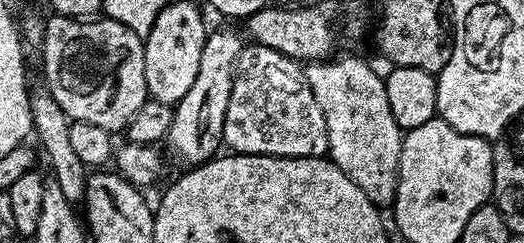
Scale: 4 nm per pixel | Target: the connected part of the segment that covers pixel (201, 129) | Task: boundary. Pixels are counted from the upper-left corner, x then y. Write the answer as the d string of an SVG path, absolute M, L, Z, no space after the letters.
M220 28L209 31L206 42L202 46L202 58L198 65L198 75L187 92L186 98L182 98L175 104L176 114L174 122L170 124L170 130L166 137L166 144L172 147L172 152L180 160L185 160L185 165L199 166L208 163L221 151L224 142L224 127L226 126L226 106L230 106L230 90L234 86L236 77L236 63L246 47L246 40L239 32L232 28Z

